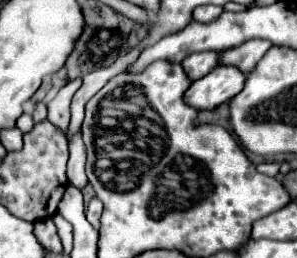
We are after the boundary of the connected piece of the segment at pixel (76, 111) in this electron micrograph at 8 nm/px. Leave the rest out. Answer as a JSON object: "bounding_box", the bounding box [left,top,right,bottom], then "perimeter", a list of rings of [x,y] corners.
{"bounding_box":[67,51,139,135],"perimeter":[[[133,51],[133,55],[127,55],[125,59],[121,59],[121,63],[113,63],[113,67],[101,69],[101,71],[93,71],[89,75],[83,77],[83,85],[77,89],[77,93],[73,95],[73,103],[71,103],[71,125],[67,135],[73,135],[75,131],[81,129],[83,123],[83,109],[89,97],[93,97],[111,77],[119,75],[121,71],[125,71],[125,67],[129,67],[129,63],[137,57],[139,51]]]}

